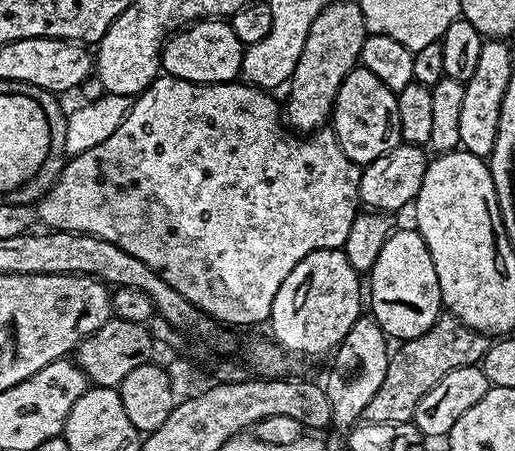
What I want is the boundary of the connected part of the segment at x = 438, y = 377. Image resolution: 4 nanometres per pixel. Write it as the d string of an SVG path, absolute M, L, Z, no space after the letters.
M438 315L435 325L431 325L427 333L404 340L398 346L401 348L390 354L386 376L379 386L379 391L367 404L363 414L364 422L410 422L415 413L415 405L419 405L419 401L427 397L427 393L431 393L431 389L435 389L435 385L439 385L439 381L443 381L443 377L451 373L451 369L478 366L487 353L490 342L490 336L480 335L475 329L460 323L453 315Z

